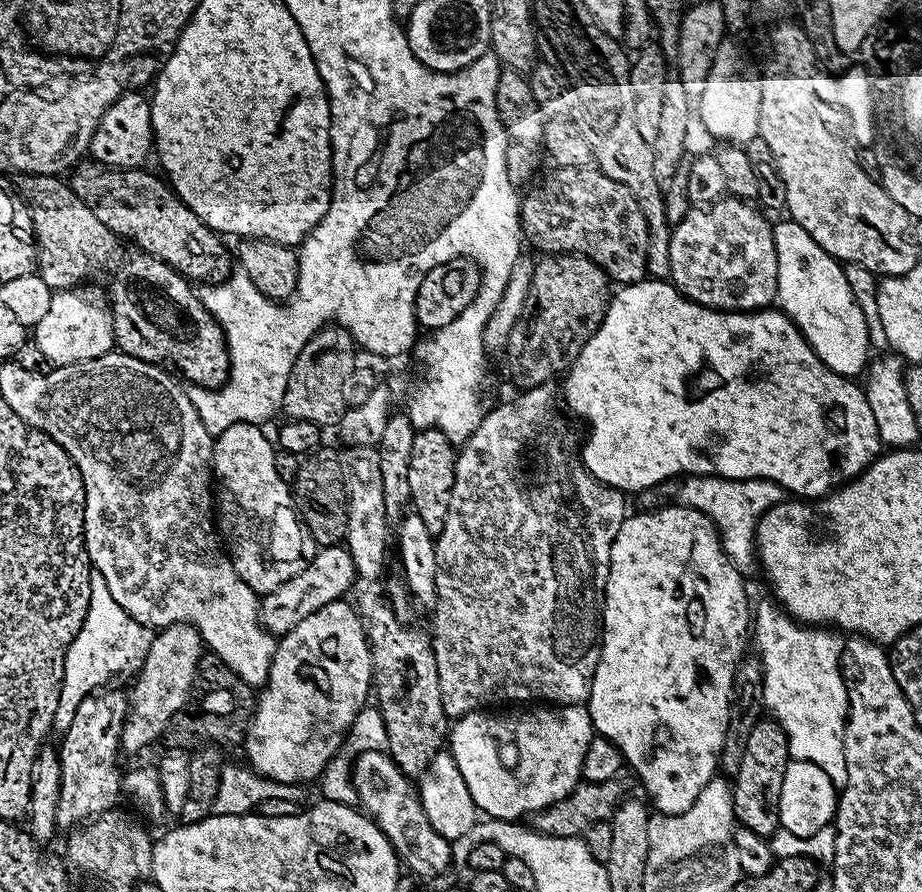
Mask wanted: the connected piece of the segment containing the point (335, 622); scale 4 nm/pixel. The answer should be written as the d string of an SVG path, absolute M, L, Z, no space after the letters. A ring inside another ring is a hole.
M341 598L322 606L322 610L314 610L310 618L302 618L294 630L279 637L268 683L263 685L255 701L242 741L242 748L248 751L247 763L260 776L274 782L305 785L320 778L329 762L337 757L355 716L365 707L367 700L364 699L367 696L369 699L373 687L372 649L361 613L359 616L346 601Z

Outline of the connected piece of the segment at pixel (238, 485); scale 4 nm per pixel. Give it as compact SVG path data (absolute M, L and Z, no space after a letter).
M235 424L215 437L212 450L212 471L216 483L216 528L228 553L234 570L258 594L278 590L282 582L290 582L294 574L302 574L316 557L318 546L313 542L307 526L300 521L293 507L290 485L278 478L274 470L277 449L264 437L265 429L259 424Z

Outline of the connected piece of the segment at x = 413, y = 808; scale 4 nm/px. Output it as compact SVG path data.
M385 751L362 753L351 765L351 777L359 807L376 821L399 859L407 867L408 864L412 867L414 875L436 876L451 866L453 841L438 834L438 830L430 826L413 781L402 774L402 770L392 761L391 756Z

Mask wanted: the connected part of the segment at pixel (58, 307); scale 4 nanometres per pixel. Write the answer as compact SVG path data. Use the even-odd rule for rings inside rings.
M54 302L42 322L34 325L36 348L49 360L49 365L77 364L113 351L112 317L107 307L96 304L60 304Z

